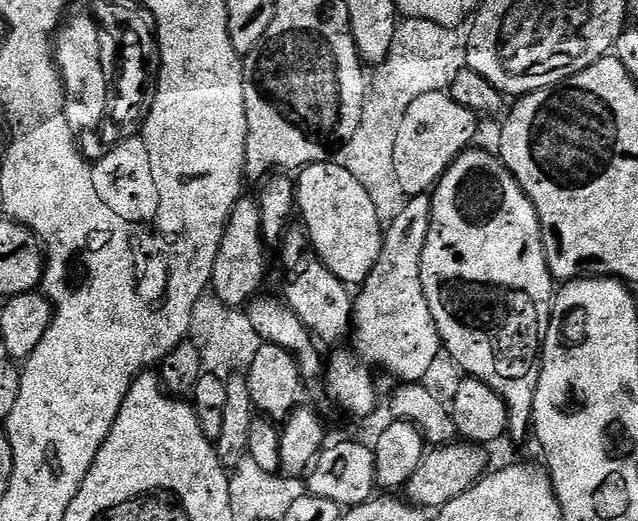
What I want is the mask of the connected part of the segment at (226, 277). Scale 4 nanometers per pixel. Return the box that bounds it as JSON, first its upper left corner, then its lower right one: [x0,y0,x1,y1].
[212,198,267,309]

